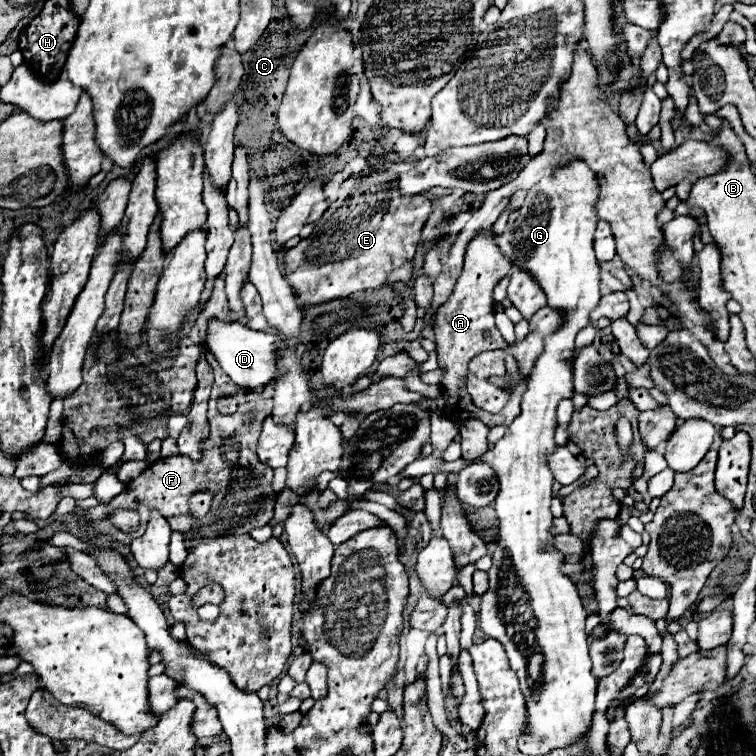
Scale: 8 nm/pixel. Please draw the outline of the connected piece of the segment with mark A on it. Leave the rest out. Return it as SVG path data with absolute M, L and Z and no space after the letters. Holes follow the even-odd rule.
M482 231L478 233L466 247L464 255L464 269L460 279L456 281L454 293L448 297L446 303L442 303L436 311L434 317L434 333L436 333L436 345L438 345L438 365L446 369L446 375L442 379L442 389L446 395L446 405L450 415L448 419L462 421L462 419L484 419L484 423L492 425L510 425L516 415L520 413L520 399L526 391L526 377L520 375L518 367L506 367L508 369L508 379L512 387L512 397L506 403L506 407L498 415L484 415L482 409L478 409L470 393L466 391L466 371L468 371L468 361L486 351L486 349L510 349L510 343L500 335L500 331L494 325L494 297L492 291L498 285L502 277L506 277L512 269L512 261L508 261L500 247L496 245L496 235L492 231ZM490 331L490 337L484 337L482 333Z

